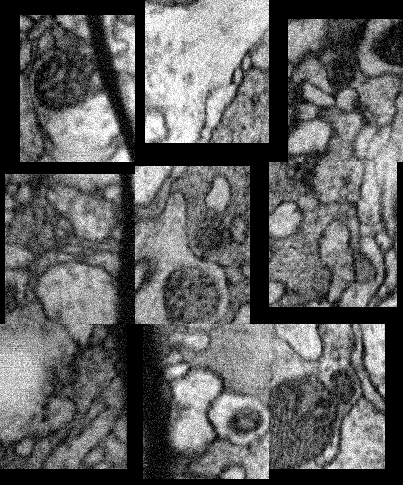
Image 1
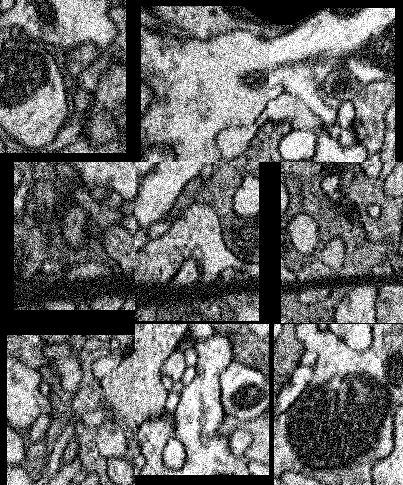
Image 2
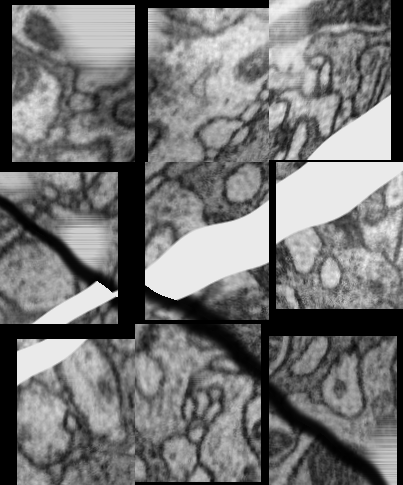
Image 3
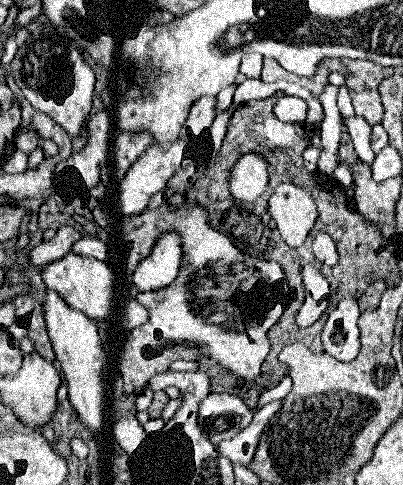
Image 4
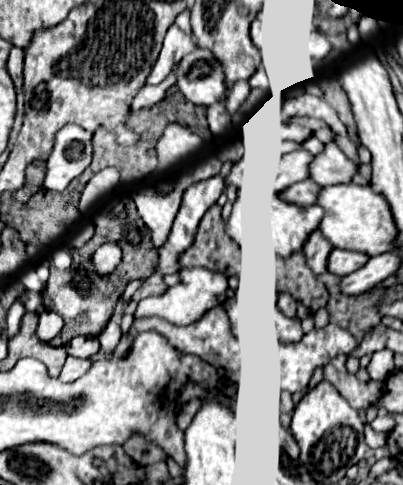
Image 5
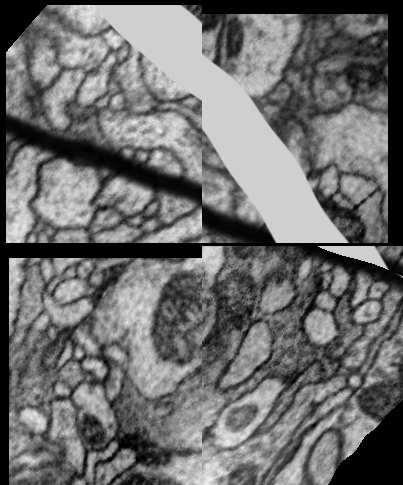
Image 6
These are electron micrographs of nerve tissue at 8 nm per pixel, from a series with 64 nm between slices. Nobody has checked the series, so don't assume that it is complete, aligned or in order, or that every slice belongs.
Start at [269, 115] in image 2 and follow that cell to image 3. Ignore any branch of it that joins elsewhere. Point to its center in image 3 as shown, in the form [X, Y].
[269, 81]

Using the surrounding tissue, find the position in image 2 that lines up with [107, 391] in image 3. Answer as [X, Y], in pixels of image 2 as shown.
[78, 365]

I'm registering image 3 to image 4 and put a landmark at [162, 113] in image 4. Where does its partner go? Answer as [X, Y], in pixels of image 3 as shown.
[181, 117]

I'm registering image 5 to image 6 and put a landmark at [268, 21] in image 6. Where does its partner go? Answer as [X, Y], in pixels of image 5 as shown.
[217, 483]

